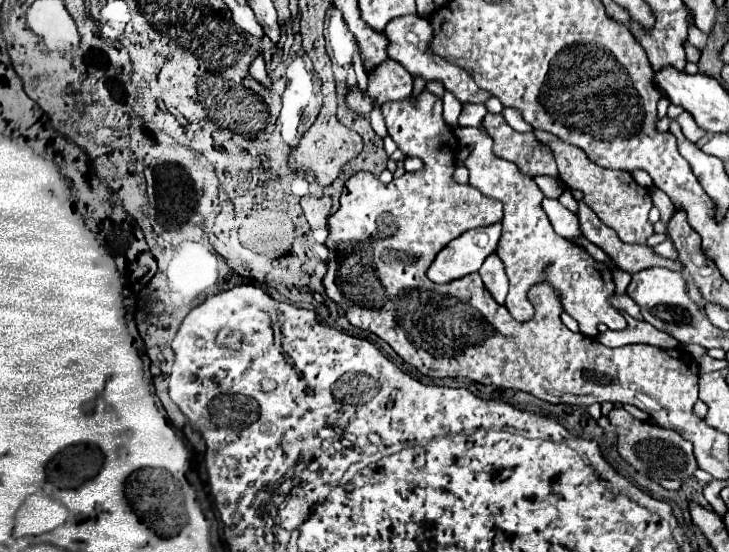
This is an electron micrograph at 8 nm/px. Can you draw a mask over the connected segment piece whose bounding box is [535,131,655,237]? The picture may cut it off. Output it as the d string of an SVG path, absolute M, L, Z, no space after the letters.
M535 131L535 137L543 141L543 145L549 145L549 151L553 153L557 167L559 167L559 177L563 183L567 183L571 189L581 189L583 191L583 203L607 225L611 227L617 237L651 237L653 225L649 223L649 209L651 205L651 195L647 189L639 187L633 177L627 171L608 169L595 163L591 163L581 149L563 143L561 139L553 137L551 133L545 131Z

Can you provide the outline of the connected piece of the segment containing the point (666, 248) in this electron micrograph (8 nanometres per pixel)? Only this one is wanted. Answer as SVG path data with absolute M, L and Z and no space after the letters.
M665 239L663 243L659 243L659 245L651 247L651 249L653 249L653 253L659 255L659 257L665 257L665 259L677 259L677 251L675 251L675 247L673 247L673 243L671 243L669 239Z

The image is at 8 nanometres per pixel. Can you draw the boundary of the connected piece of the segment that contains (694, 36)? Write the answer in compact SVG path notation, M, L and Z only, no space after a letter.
M690 10L687 40L701 52L704 50L707 41L707 35L700 31L695 25L695 17L692 10Z

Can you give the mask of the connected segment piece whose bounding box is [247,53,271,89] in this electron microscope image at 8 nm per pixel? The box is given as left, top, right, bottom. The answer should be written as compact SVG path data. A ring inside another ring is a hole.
M261 53L251 61L251 65L249 65L247 71L249 71L249 77L253 77L255 81L259 81L259 85L263 89L271 89L271 77L265 71L265 61L263 61L263 55Z

